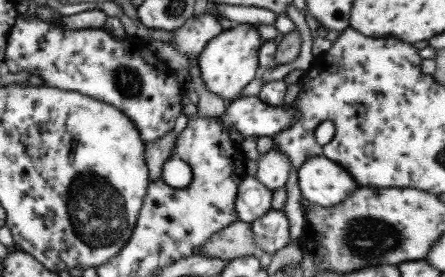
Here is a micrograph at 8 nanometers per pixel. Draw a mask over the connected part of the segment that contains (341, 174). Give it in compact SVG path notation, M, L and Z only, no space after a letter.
M310 157L298 167L296 185L311 204L330 207L340 204L358 189L356 180L343 166L326 157Z

